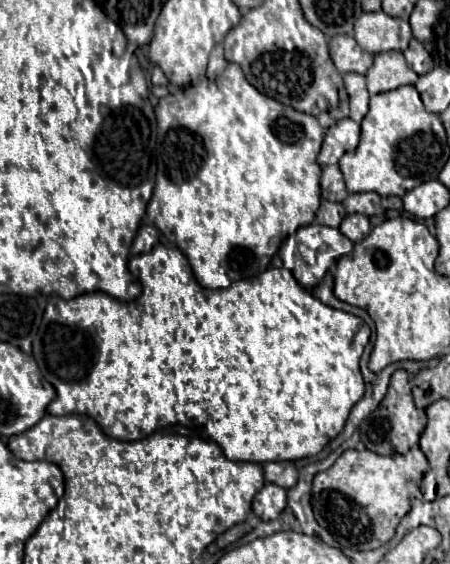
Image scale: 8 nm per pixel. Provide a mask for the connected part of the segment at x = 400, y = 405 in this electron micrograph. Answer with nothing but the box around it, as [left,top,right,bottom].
[359,369,427,455]

